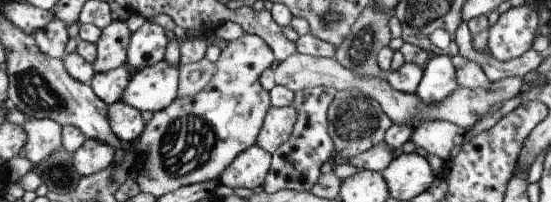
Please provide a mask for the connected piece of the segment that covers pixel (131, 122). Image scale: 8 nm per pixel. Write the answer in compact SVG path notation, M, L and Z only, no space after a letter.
M117 100L107 106L107 113L110 130L118 137L121 144L135 144L144 128L140 111Z

